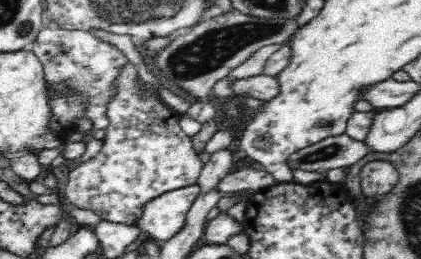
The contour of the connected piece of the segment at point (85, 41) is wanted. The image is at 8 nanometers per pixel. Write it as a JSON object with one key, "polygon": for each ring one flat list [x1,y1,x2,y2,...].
{"polygon":[[53,20,47,26,42,26,29,50,39,57,44,68,44,78,53,85,53,89,77,89,85,97,87,109,84,117,93,121,95,130,109,126,107,104,117,94,117,76,129,63,121,50,97,38,93,32,61,29]]}

